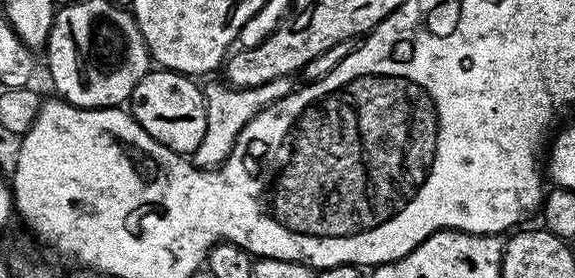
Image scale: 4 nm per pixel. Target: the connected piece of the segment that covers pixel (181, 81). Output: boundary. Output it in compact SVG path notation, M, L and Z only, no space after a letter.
M151 69L136 85L128 100L128 110L135 121L160 145L186 157L194 152L204 138L206 128L206 97L195 80L177 71Z

